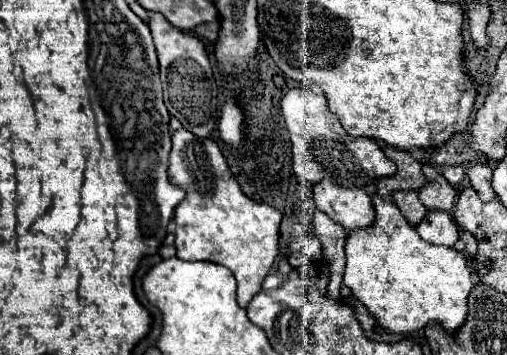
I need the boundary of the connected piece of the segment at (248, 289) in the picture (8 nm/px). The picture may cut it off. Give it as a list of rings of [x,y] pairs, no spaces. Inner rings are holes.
[[[184,128],[172,134],[168,176],[170,182],[186,190],[186,198],[174,212],[176,256],[180,260],[214,262],[232,270],[238,280],[238,304],[248,308],[250,300],[262,290],[262,282],[280,254],[280,212],[244,196],[216,142],[210,138],[198,140]]]

